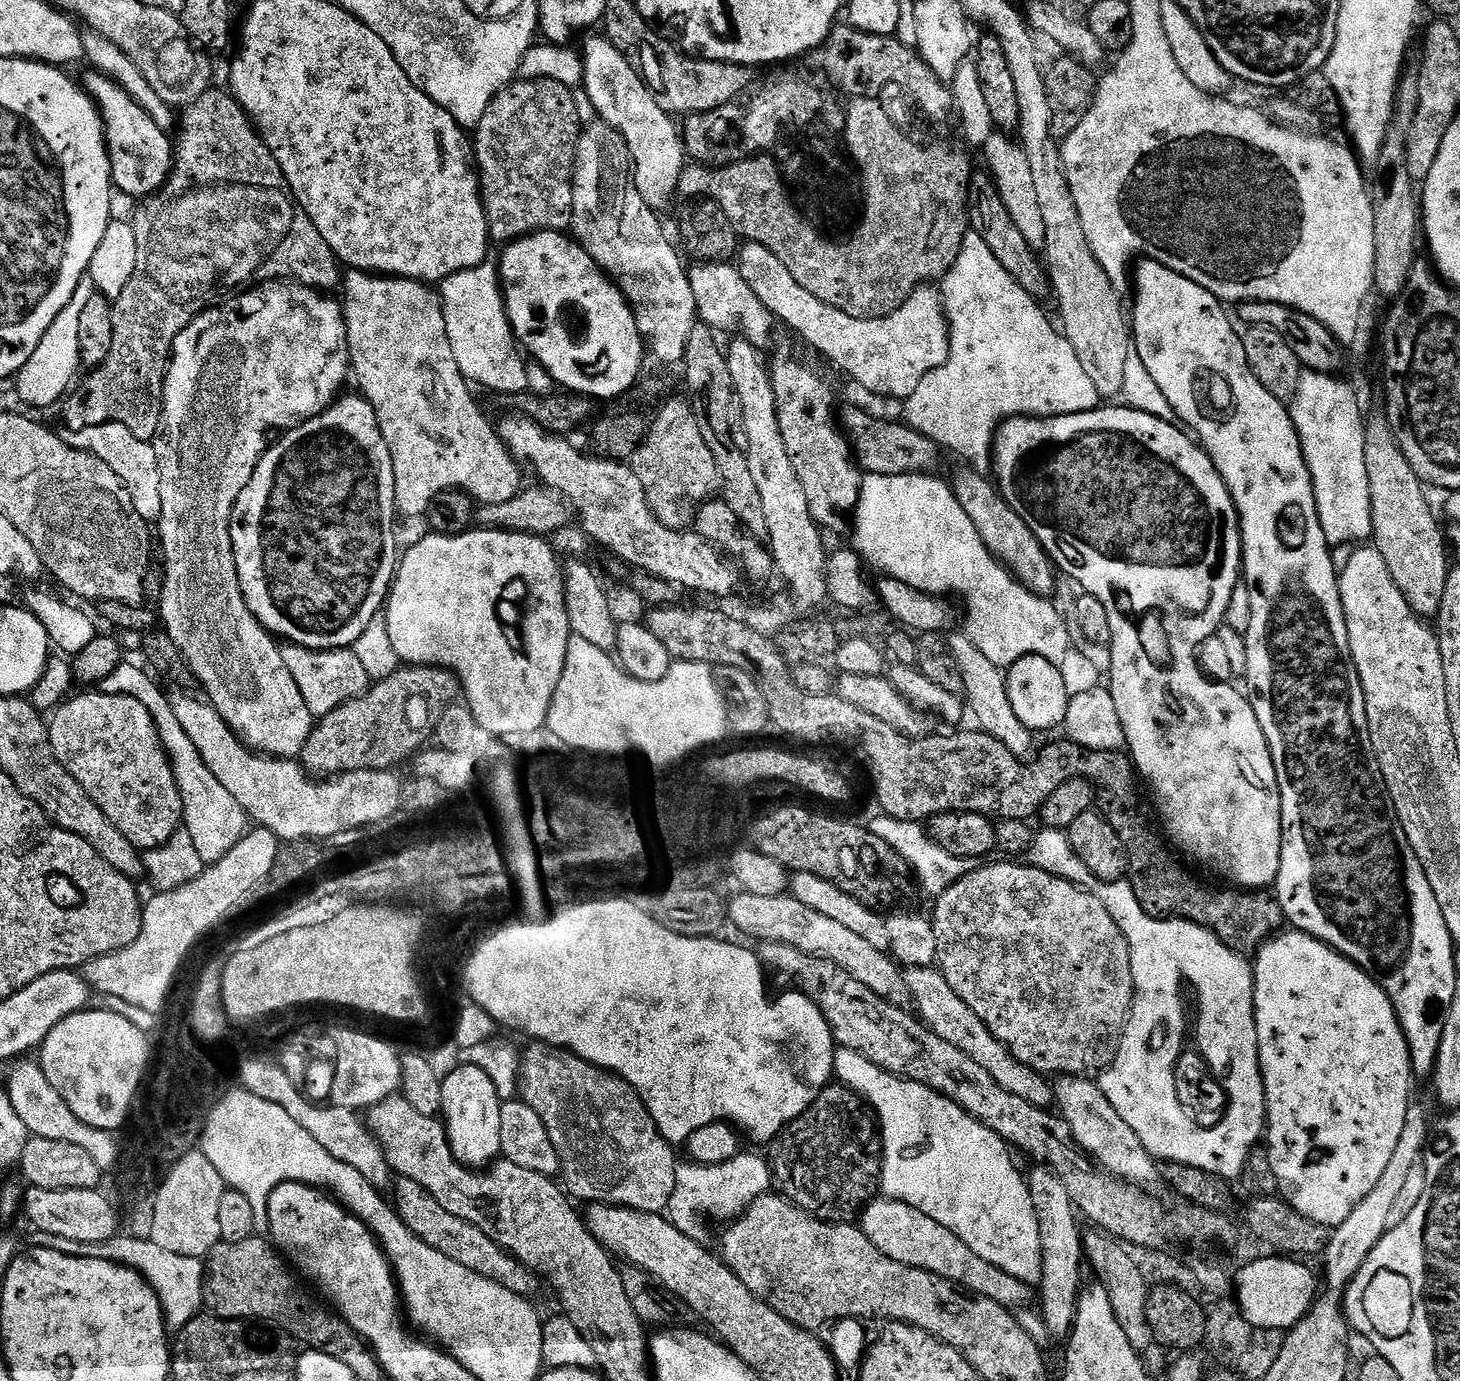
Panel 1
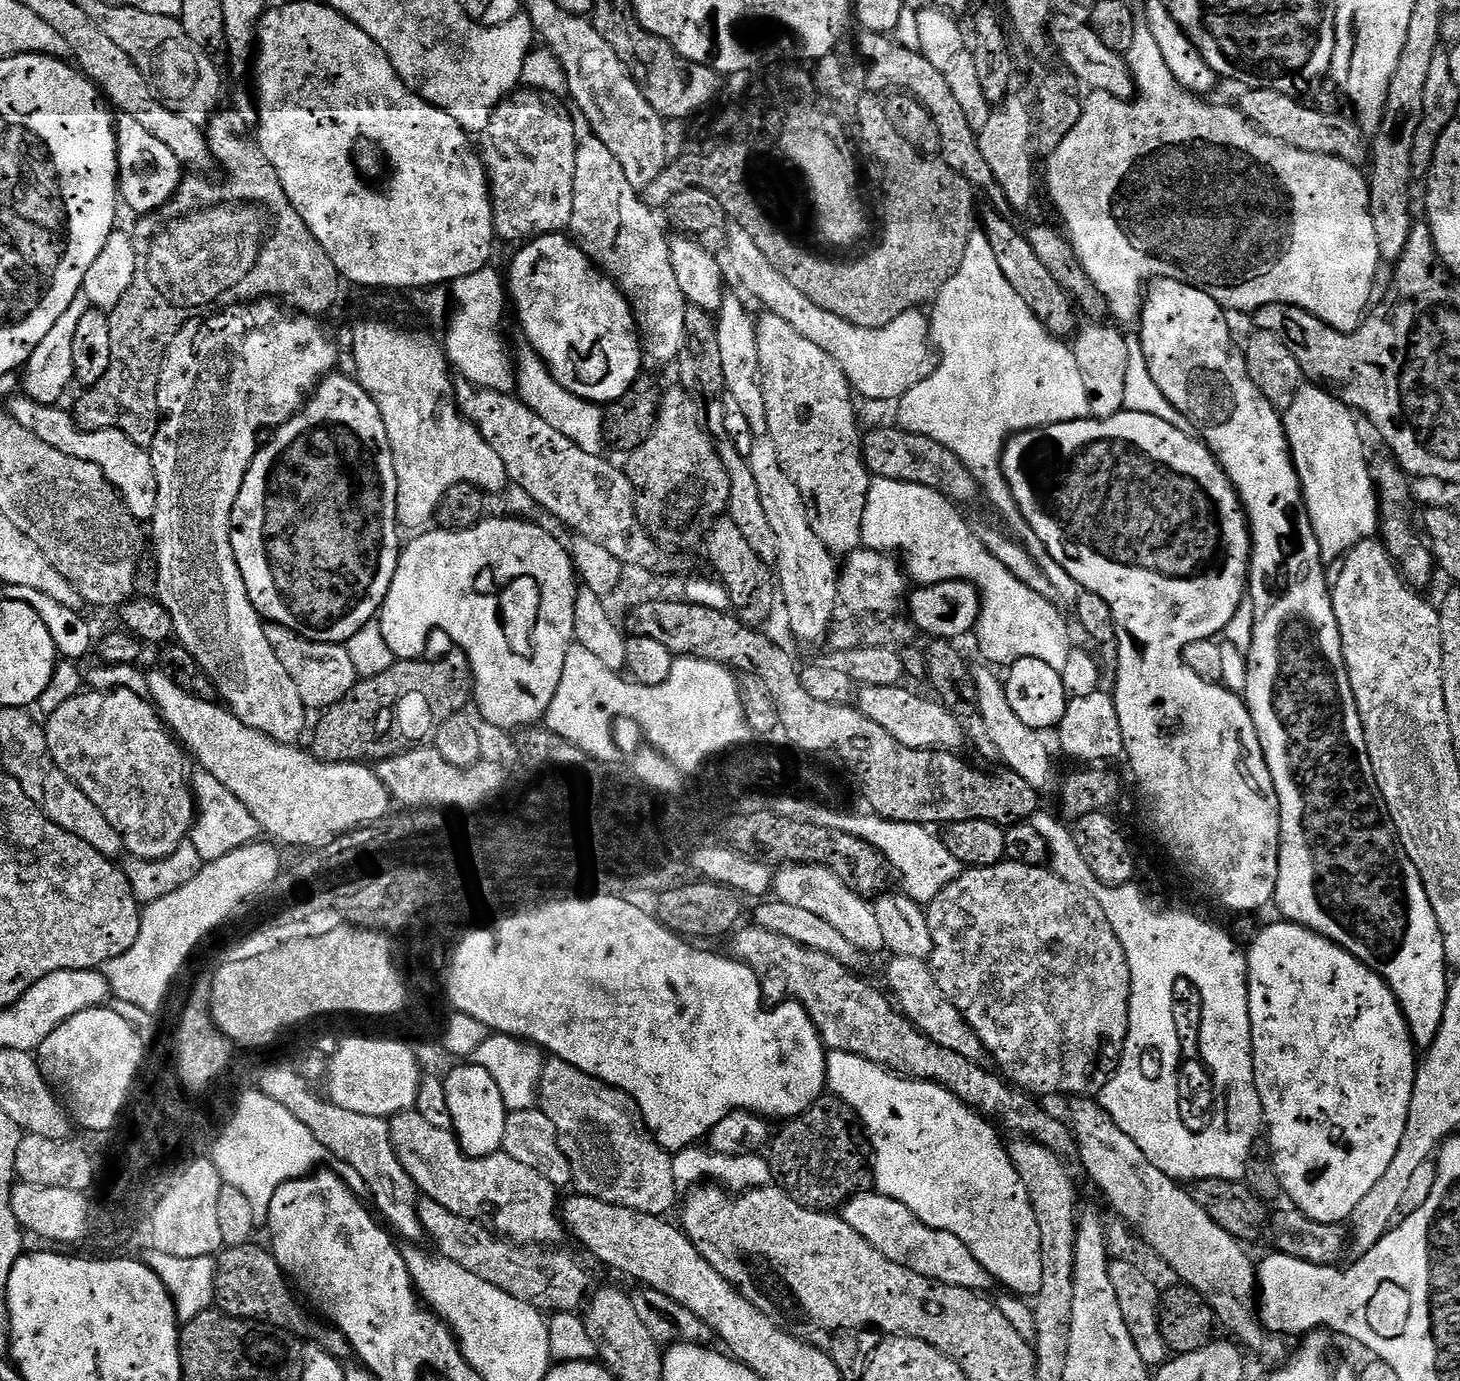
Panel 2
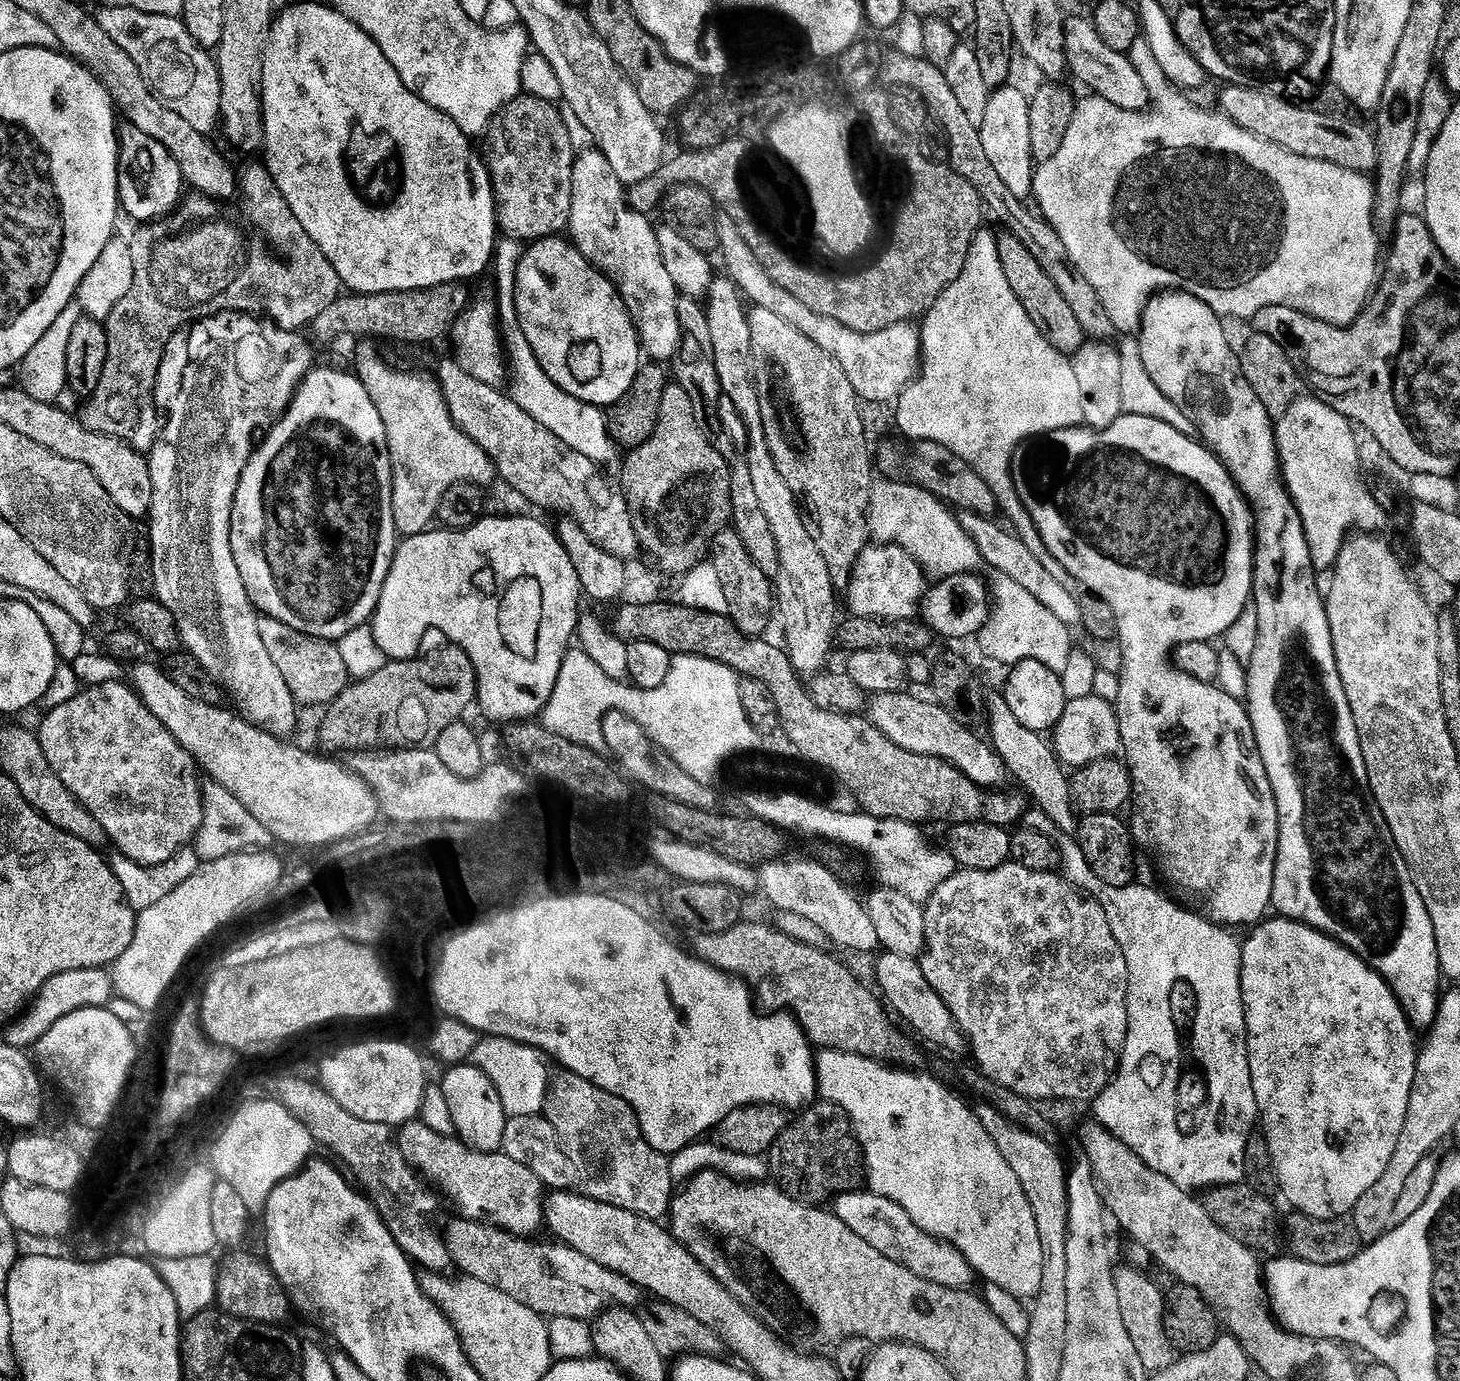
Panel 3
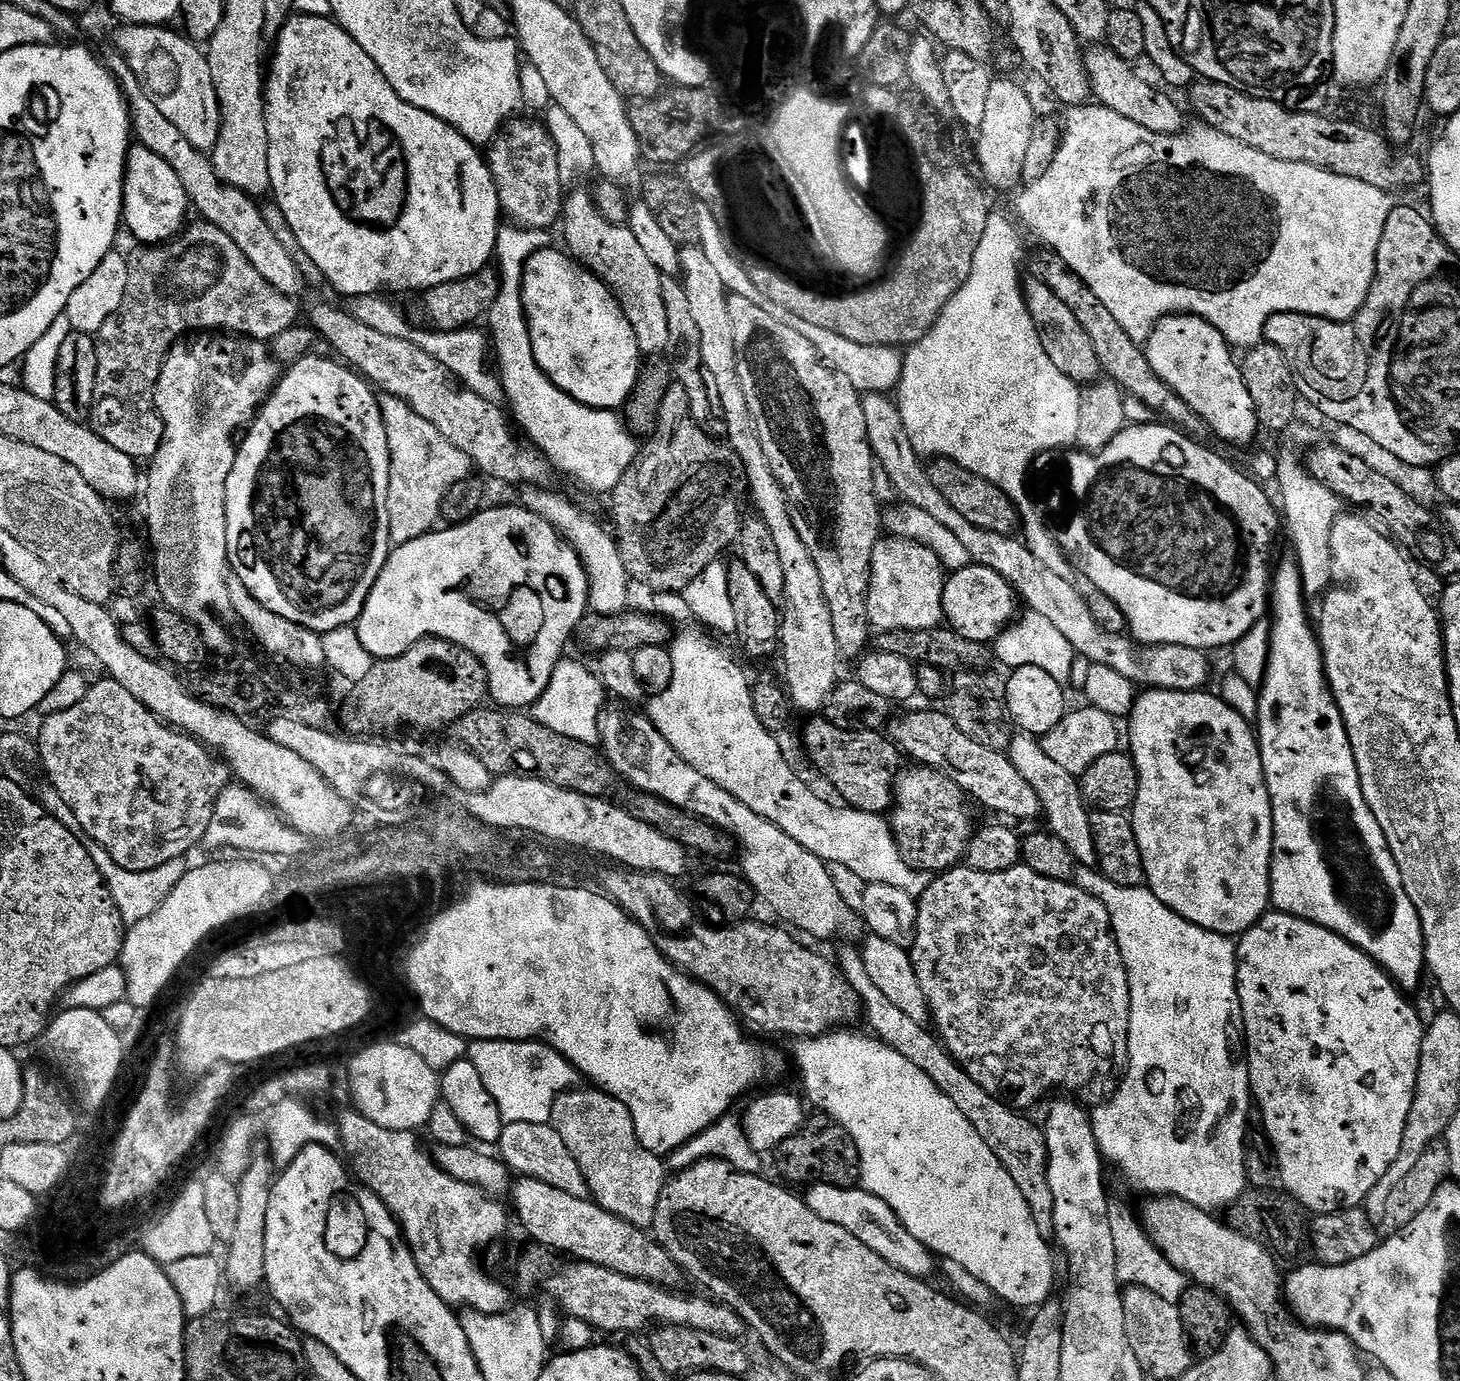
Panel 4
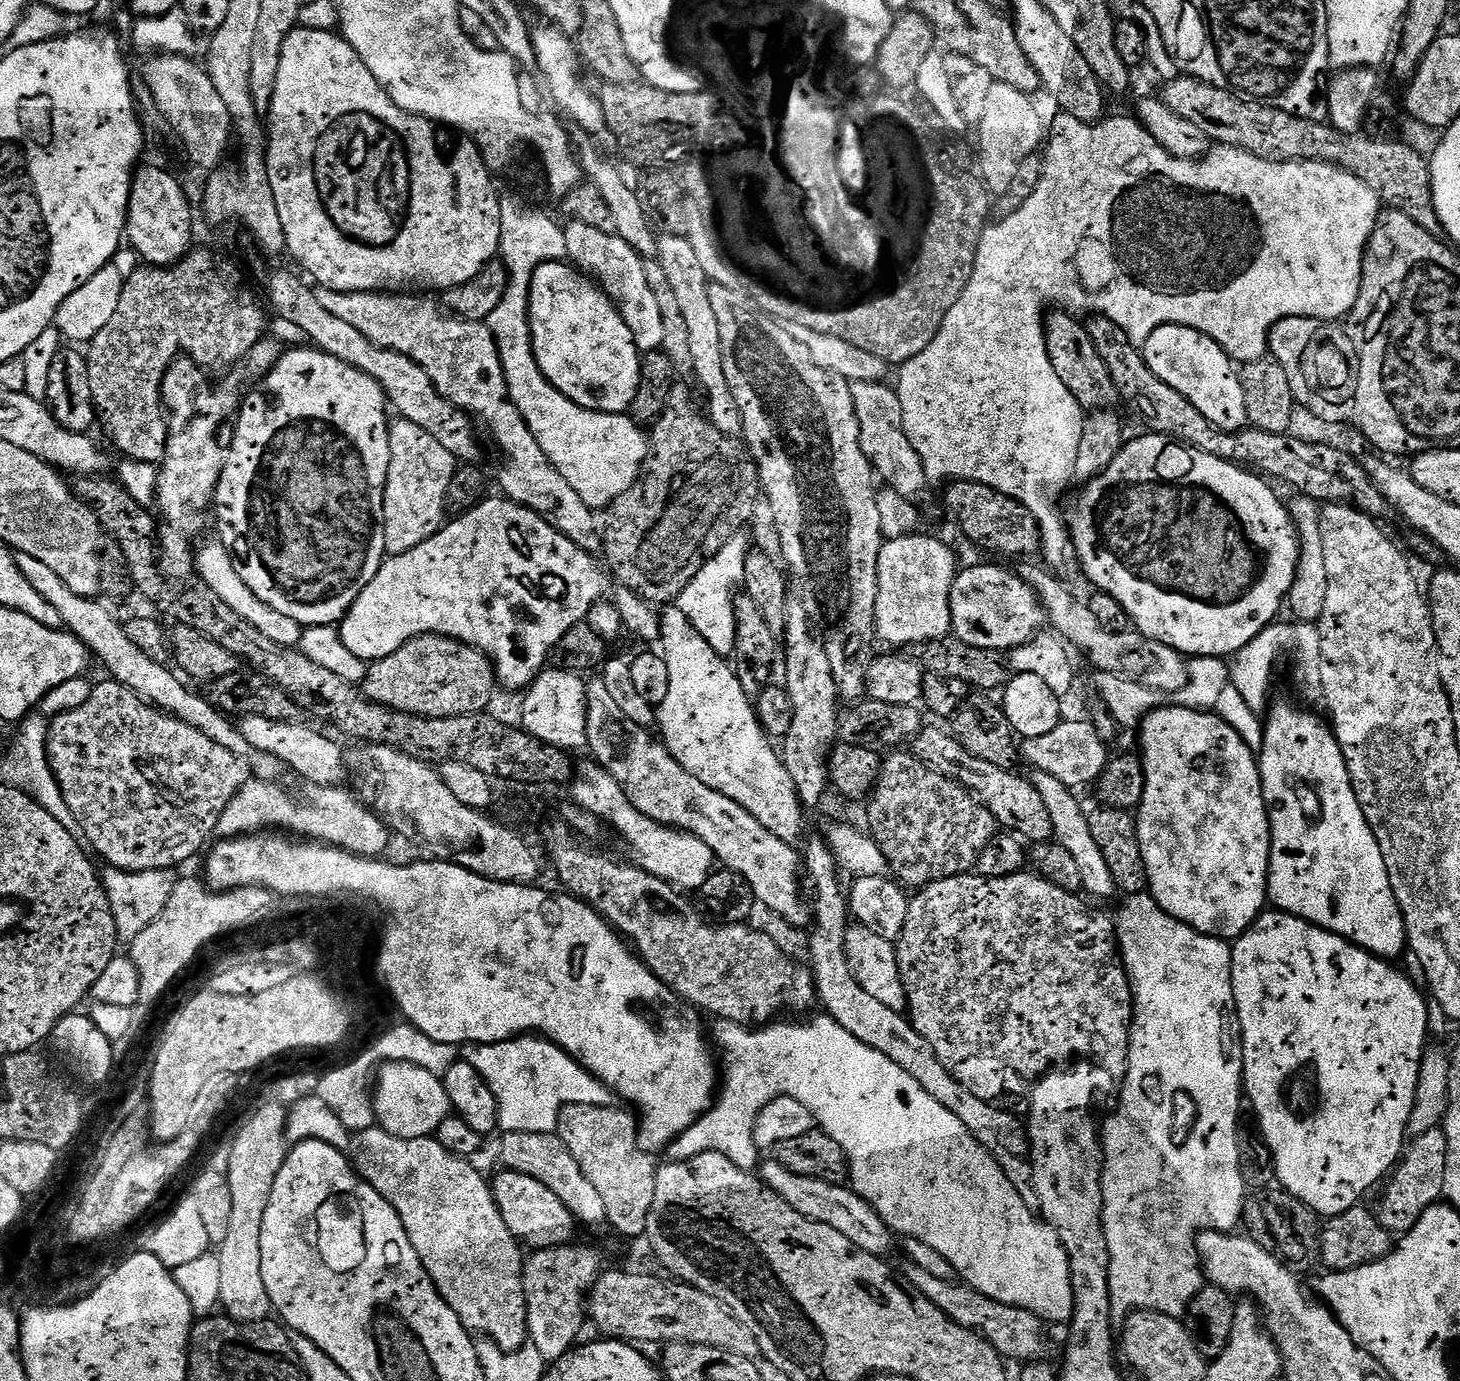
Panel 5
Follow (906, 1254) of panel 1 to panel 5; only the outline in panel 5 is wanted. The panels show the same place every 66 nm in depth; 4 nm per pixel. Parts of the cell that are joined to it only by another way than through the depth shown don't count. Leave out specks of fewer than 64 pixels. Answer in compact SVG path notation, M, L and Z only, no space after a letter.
M775 1158L769 1161L760 1170L761 1179L768 1188L783 1198L783 1200L794 1209L798 1210L804 1217L822 1222L831 1229L838 1230L844 1234L850 1242L854 1242L863 1252L885 1257L892 1246L893 1231L884 1219L877 1214L872 1205L862 1199L851 1187L841 1184L828 1183L825 1180L812 1179L806 1175L794 1174L786 1169Z

